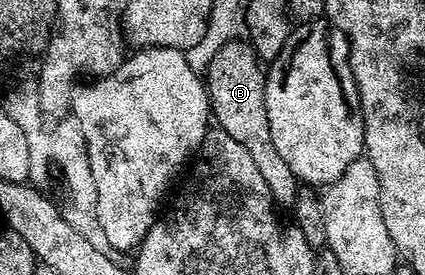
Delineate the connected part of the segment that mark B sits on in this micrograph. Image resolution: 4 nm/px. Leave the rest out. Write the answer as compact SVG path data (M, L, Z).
M248 40L229 41L218 51L207 66L207 88L209 91L209 107L216 124L247 147L251 159L255 159L255 167L259 175L267 183L274 202L278 206L292 206L299 192L297 176L283 163L279 151L275 151L275 143L271 143L271 127L267 124L267 103L265 102L265 74L262 62Z

